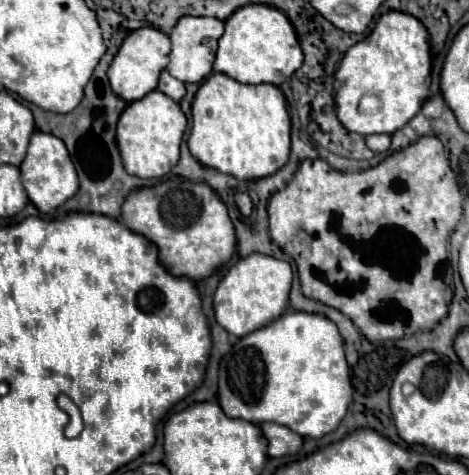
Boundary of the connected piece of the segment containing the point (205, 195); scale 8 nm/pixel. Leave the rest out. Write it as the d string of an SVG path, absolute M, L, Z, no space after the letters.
M171 176L155 186L133 190L121 208L119 220L129 230L157 244L159 260L171 274L189 280L207 278L225 264L235 250L235 228L227 206L205 182L189 182L187 178Z

